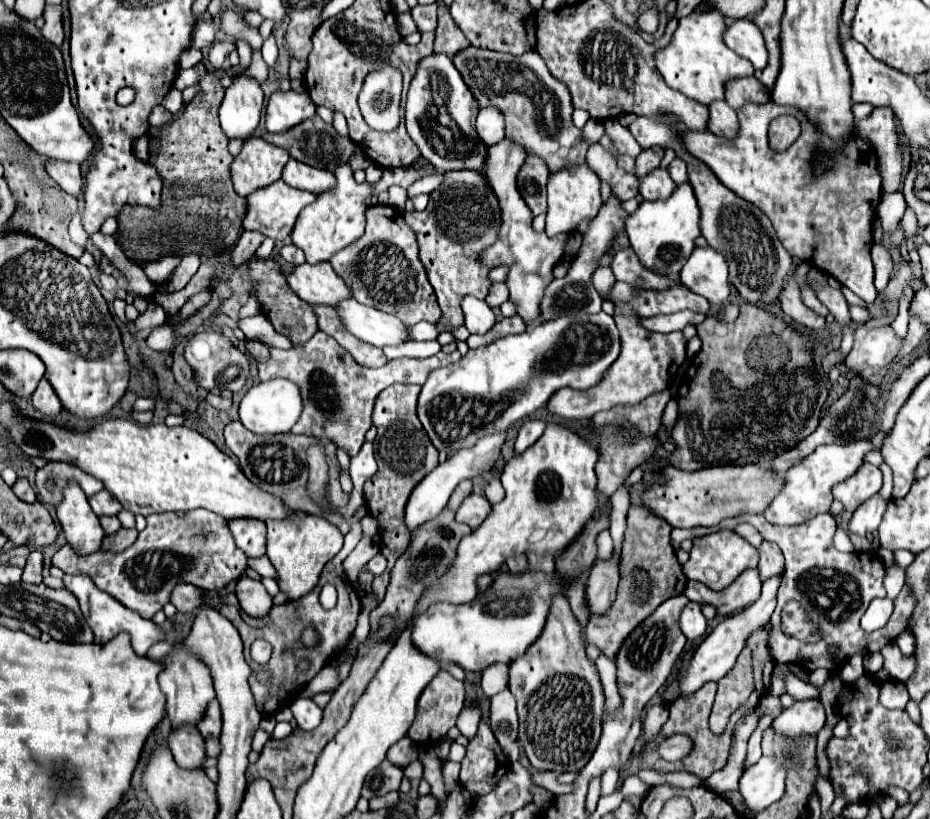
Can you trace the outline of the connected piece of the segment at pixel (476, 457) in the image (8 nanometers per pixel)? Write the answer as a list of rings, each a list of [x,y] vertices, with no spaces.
[[[495,433],[493,437],[483,437],[481,441],[477,441],[477,445],[473,445],[469,449],[459,449],[457,455],[453,455],[447,461],[439,463],[431,473],[427,473],[423,477],[423,481],[413,489],[413,493],[409,497],[409,503],[407,503],[407,509],[405,509],[405,523],[407,523],[409,531],[413,531],[421,523],[431,521],[433,517],[437,517],[443,511],[443,507],[447,505],[453,489],[463,479],[473,479],[473,477],[477,477],[477,475],[481,475],[485,471],[491,471],[493,465],[495,465],[495,461],[501,455],[501,447],[505,443],[505,435],[507,433]]]

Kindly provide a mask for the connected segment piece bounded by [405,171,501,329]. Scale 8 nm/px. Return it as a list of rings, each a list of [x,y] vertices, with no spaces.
[[[447,171],[445,181],[435,191],[429,193],[427,209],[405,215],[405,221],[417,235],[419,259],[427,271],[429,283],[433,285],[437,303],[443,311],[443,317],[437,323],[439,329],[463,325],[463,311],[461,311],[463,297],[475,295],[477,299],[485,299],[489,293],[489,287],[493,285],[489,279],[491,267],[481,261],[481,253],[489,245],[493,245],[493,241],[497,241],[497,229],[501,227],[501,209],[499,209],[499,201],[495,197],[495,193],[489,189],[485,177],[477,171]]]

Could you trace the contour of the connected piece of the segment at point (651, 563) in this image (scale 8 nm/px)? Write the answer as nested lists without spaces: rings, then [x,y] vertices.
[[[631,505],[627,513],[627,529],[619,563],[621,579],[617,587],[617,599],[605,617],[593,617],[585,627],[585,641],[597,645],[609,659],[615,659],[617,649],[625,637],[643,619],[647,619],[669,597],[681,595],[687,585],[687,577],[683,575],[675,557],[675,549],[669,541],[671,529],[673,527],[665,519],[657,517],[651,509],[645,509],[645,505]]]

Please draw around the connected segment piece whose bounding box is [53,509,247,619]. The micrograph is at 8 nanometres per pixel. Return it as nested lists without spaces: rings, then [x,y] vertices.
[[[195,509],[185,513],[185,517],[177,517],[175,513],[149,515],[147,527],[139,533],[137,541],[121,553],[97,551],[81,557],[73,547],[63,545],[53,555],[53,565],[69,575],[91,575],[101,591],[107,591],[129,609],[135,609],[141,617],[151,619],[169,603],[171,591],[177,583],[193,583],[203,589],[223,589],[245,575],[247,557],[235,545],[223,517],[205,509]]]

